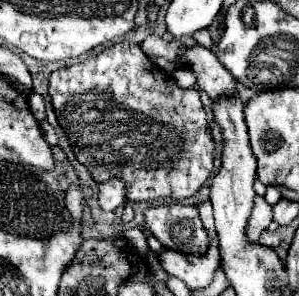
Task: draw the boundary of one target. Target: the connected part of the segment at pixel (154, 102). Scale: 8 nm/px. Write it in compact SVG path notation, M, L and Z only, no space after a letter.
M123 40L123 42L117 42L109 48L103 48L101 52L89 56L87 60L83 60L81 64L75 64L75 66L69 66L69 68L59 68L55 70L51 76L49 76L49 94L51 94L51 102L53 102L53 108L55 108L55 114L59 118L59 124L63 126L63 130L67 132L69 136L69 142L73 146L73 152L77 156L77 160L89 170L89 174L93 176L93 180L97 184L109 180L109 178L123 178L123 182L127 184L127 198L131 202L143 202L143 200L157 200L157 198L175 198L175 200L183 200L183 198L189 198L189 196L195 196L201 186L209 180L211 172L213 172L213 162L215 162L215 140L211 136L211 130L209 130L209 120L207 120L207 112L203 108L203 102L199 98L199 90L197 88L181 88L173 76L165 70L161 70L159 66L155 66L147 54L133 42L129 40Z

